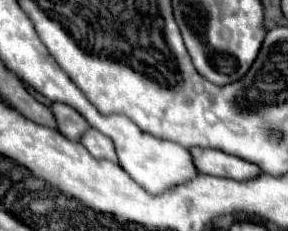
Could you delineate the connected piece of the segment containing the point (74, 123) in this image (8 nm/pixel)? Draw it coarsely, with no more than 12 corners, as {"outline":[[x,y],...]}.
{"outline":[[52,103],[56,129],[66,139],[78,139],[88,127],[74,109]]}

